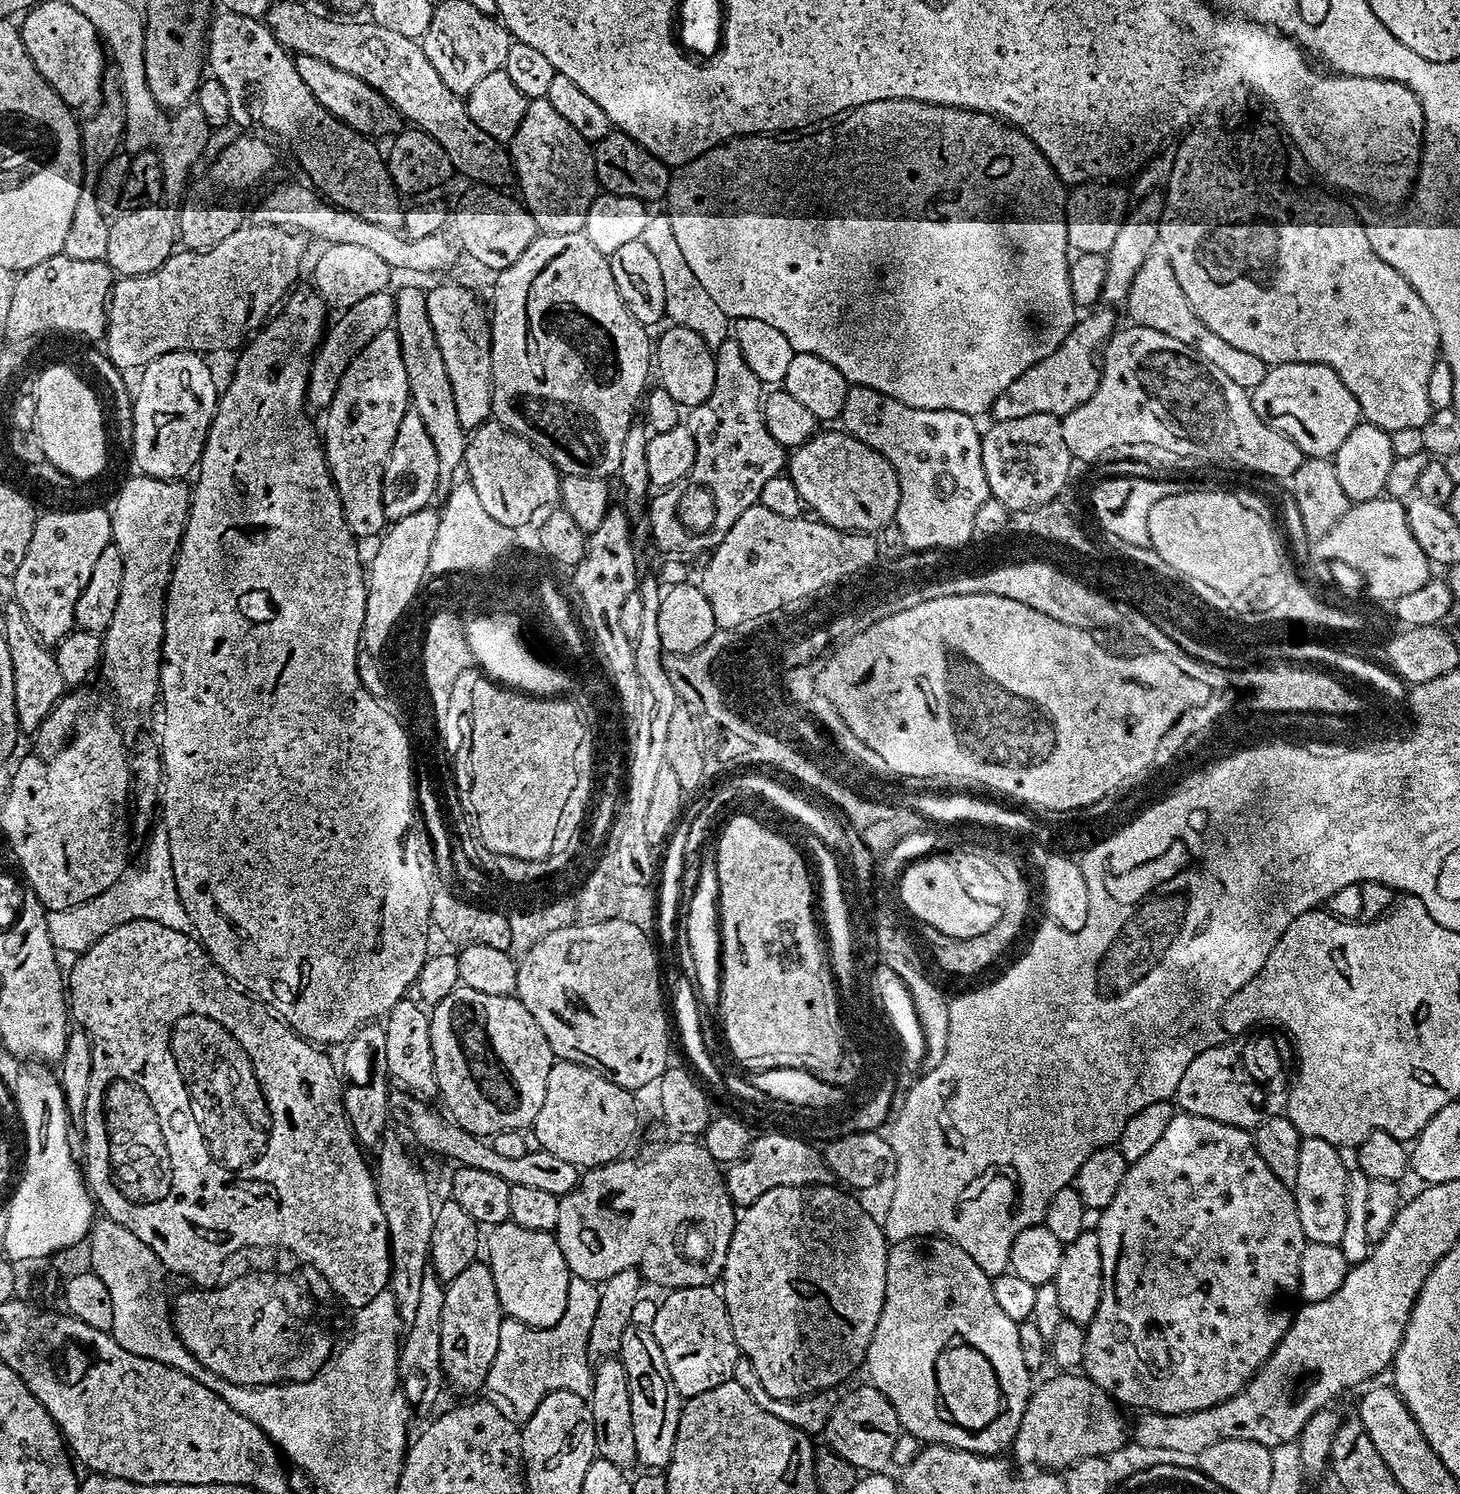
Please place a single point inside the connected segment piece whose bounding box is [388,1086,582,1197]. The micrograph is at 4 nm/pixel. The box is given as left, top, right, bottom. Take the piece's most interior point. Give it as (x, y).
(435, 1131)

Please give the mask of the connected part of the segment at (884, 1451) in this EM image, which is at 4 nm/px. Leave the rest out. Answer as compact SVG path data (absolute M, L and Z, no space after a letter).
M870 1382L863 1383L841 1395L834 1414L830 1414L830 1422L824 1427L823 1443L832 1448L834 1454L842 1454L842 1458L861 1473L888 1472L893 1467L894 1446L902 1434L900 1419L882 1390Z

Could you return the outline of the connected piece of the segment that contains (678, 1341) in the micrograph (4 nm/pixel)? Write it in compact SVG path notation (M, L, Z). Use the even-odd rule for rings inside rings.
M694 1286L669 1291L650 1319L654 1338L658 1338L658 1346L662 1346L670 1378L674 1378L674 1386L682 1398L706 1394L706 1390L714 1390L714 1386L731 1380L734 1366L742 1356L730 1326L724 1297L714 1289Z

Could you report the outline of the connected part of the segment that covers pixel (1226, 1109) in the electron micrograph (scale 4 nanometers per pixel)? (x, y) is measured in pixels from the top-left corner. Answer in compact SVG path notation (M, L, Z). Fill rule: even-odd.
M1235 1039L1198 1054L1198 1058L1186 1066L1174 1100L1189 1116L1210 1118L1245 1130L1255 1129L1266 1118L1281 1115L1290 1104L1290 1096L1280 1096L1280 1088L1276 1088L1276 1092L1264 1092L1264 1088L1248 1076L1248 1068L1244 1068L1244 1060L1240 1060L1240 1044Z

